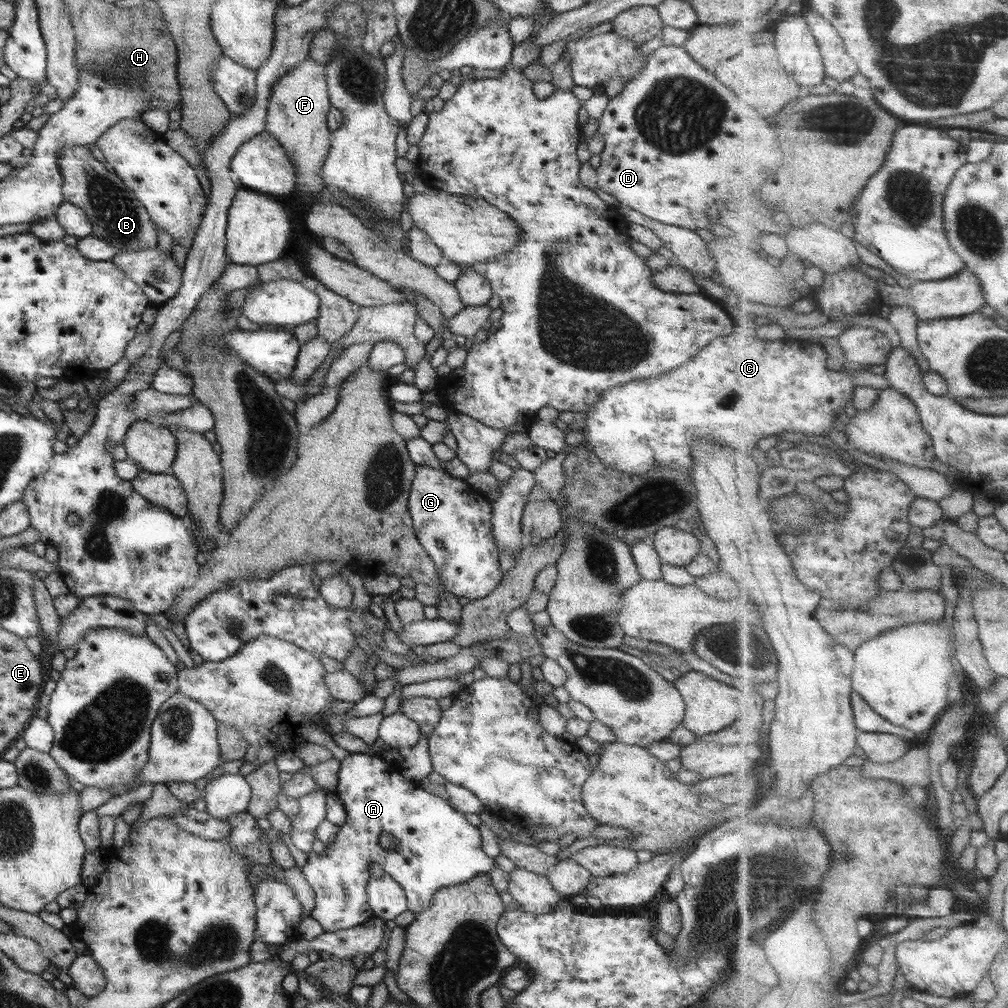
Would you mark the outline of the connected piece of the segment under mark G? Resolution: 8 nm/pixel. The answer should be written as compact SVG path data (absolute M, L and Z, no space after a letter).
M418 465L415 472L416 477L412 480L407 505L416 536L433 560L442 584L457 597L465 596L470 601L485 598L498 584L501 584L503 578L498 543L492 535L492 505L484 500L482 492L468 482L447 474L444 470Z

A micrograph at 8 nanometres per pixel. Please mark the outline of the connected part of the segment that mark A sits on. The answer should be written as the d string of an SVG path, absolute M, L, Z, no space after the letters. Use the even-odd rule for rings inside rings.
M350 753L341 761L335 792L346 810L345 824L338 826L339 831L335 840L328 843L324 852L309 852L307 864L301 868L316 898L312 918L318 920L324 932L352 928L374 917L366 892L366 883L370 879L370 862L380 864L386 874L400 883L406 895L408 910L414 914L428 909L434 903L432 895L439 888L468 882L474 876L486 874L494 868L494 859L482 850L482 836L477 826L470 824L465 816L457 812L444 798L435 796L419 784L406 780L399 766L387 762L381 756ZM384 832L394 836L398 842L396 849L384 849L379 843L380 834Z

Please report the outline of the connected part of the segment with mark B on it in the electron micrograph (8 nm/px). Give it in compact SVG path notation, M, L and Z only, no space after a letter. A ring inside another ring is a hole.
M93 144L62 148L58 156L58 167L62 173L63 196L65 202L82 208L91 221L91 235L104 239L120 253L147 249L158 246L157 227L152 223L144 206L112 170L108 162L100 162L92 154Z

